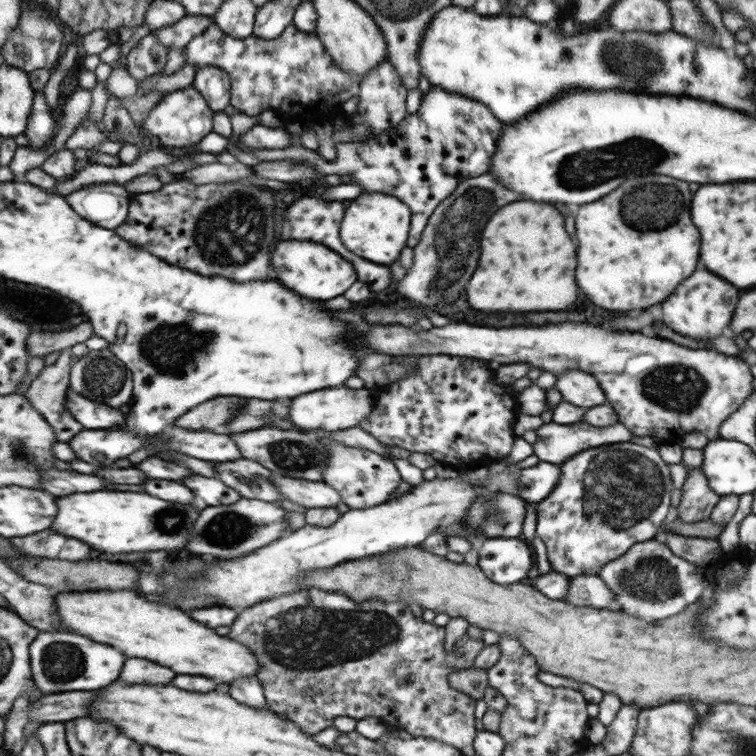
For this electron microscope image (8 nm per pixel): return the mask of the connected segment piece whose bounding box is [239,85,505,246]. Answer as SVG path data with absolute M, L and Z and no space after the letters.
M439 86L424 94L416 113L407 114L398 126L364 141L338 143L336 158L326 161L317 151L290 145L283 149L262 149L240 145L248 154L257 154L264 161L297 160L311 164L323 175L350 174L362 188L362 194L388 194L404 201L412 210L412 246L420 242L429 216L442 200L456 190L461 181L486 173L498 150L505 124L480 101L448 92Z

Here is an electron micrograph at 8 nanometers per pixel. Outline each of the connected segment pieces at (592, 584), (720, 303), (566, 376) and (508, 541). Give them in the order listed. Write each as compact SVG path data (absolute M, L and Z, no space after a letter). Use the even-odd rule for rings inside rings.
M580 575L571 577L569 591L565 598L566 602L579 607L592 607L615 610L614 592L609 586L596 575Z
M700 270L696 276L692 276L692 280L684 280L684 284L680 284L680 288L668 296L668 300L662 304L662 320L668 328L688 338L704 340L726 334L724 328L730 324L737 307L736 294L740 294L738 288L722 278L718 282L718 276L708 270Z
M569 370L556 377L556 389L562 394L563 401L586 409L590 406L604 405L606 402L598 381L587 372Z
M488 538L477 543L477 565L490 580L501 585L511 585L526 578L532 552L521 538Z

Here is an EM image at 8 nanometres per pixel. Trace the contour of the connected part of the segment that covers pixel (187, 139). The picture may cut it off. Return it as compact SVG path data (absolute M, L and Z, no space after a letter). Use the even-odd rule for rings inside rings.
M193 84L185 89L167 93L166 98L151 111L150 118L143 126L148 130L148 134L159 138L162 147L192 146L202 142L204 136L212 132L212 108L200 89Z

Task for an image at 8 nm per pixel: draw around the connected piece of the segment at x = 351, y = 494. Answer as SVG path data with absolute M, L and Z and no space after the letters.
M331 438L320 441L330 453L328 464L321 473L321 480L335 488L341 496L341 502L347 504L350 509L370 508L386 502L403 481L393 462L376 452L346 446Z

